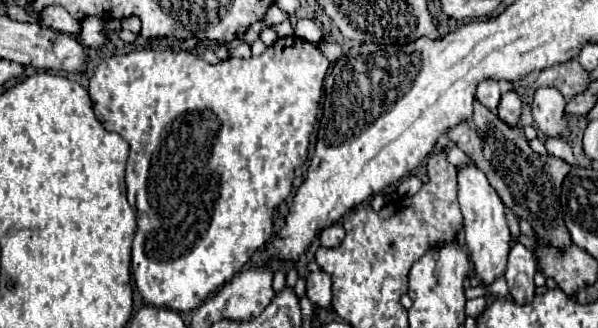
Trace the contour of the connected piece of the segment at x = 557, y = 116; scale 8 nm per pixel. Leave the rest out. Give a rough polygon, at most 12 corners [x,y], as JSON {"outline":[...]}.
{"outline":[[556,88],[534,90],[532,116],[548,138],[568,136],[566,100]]}

